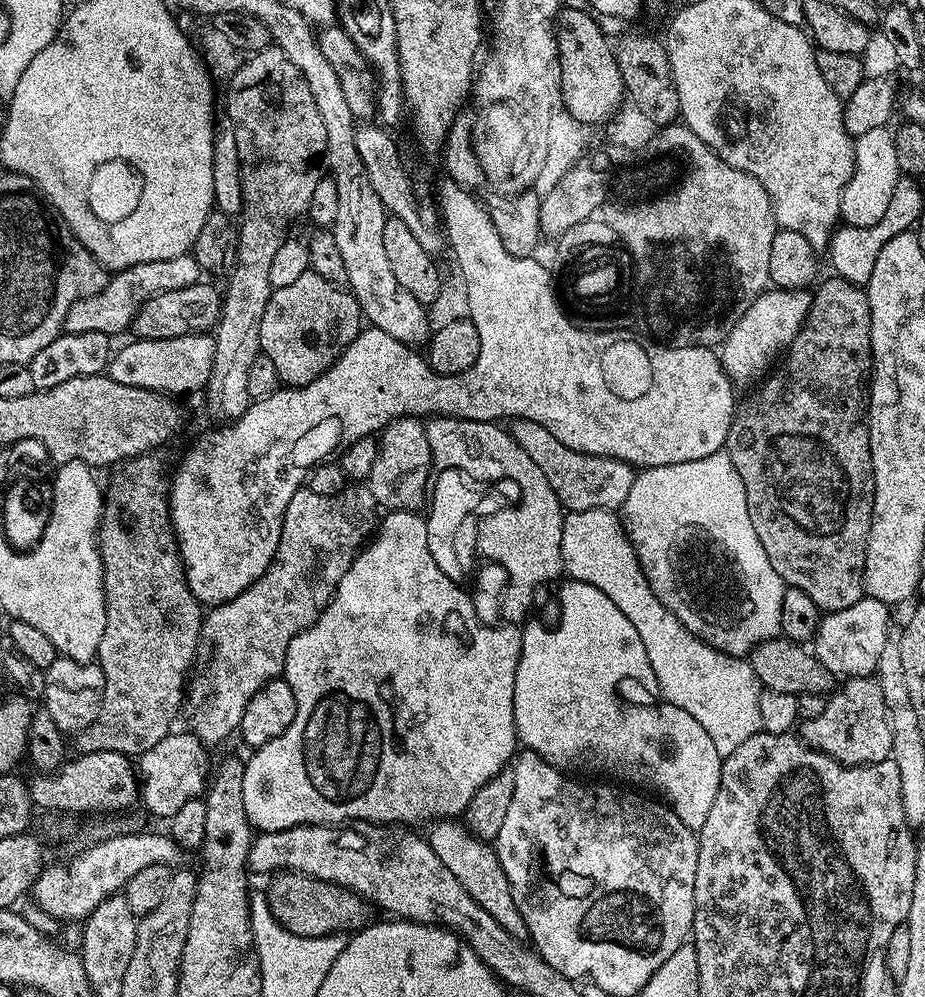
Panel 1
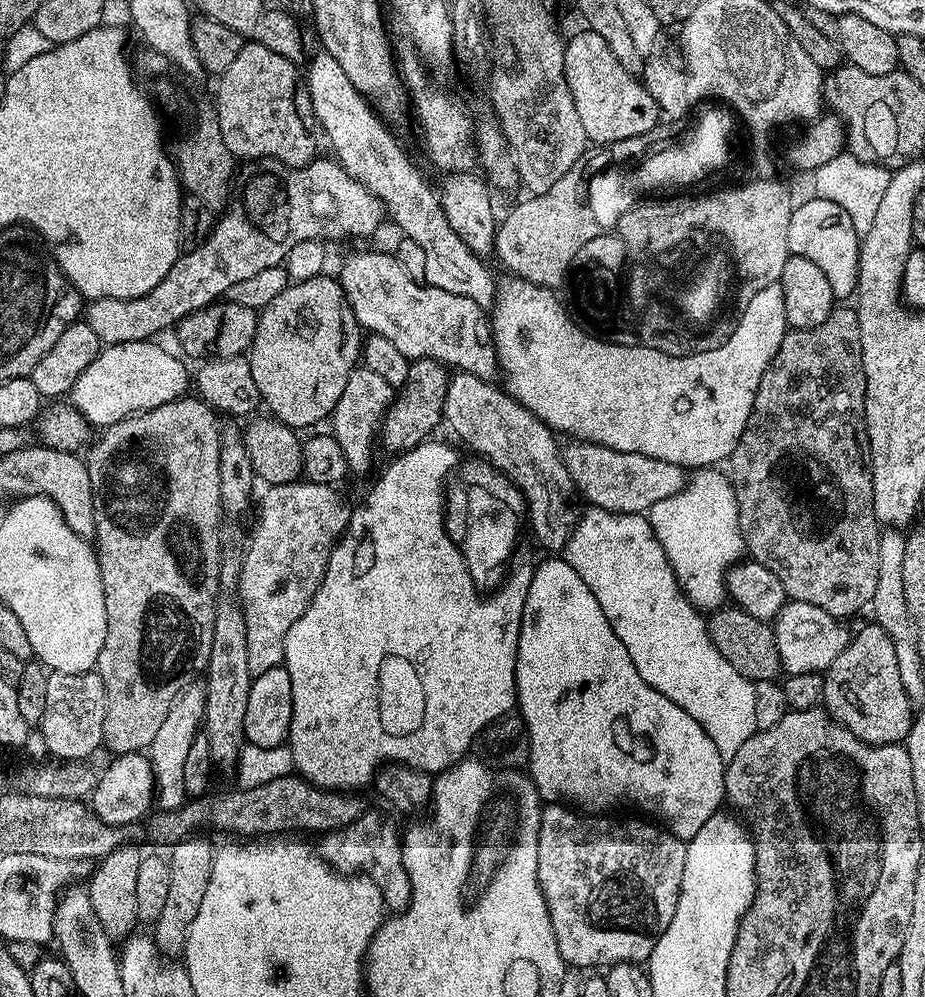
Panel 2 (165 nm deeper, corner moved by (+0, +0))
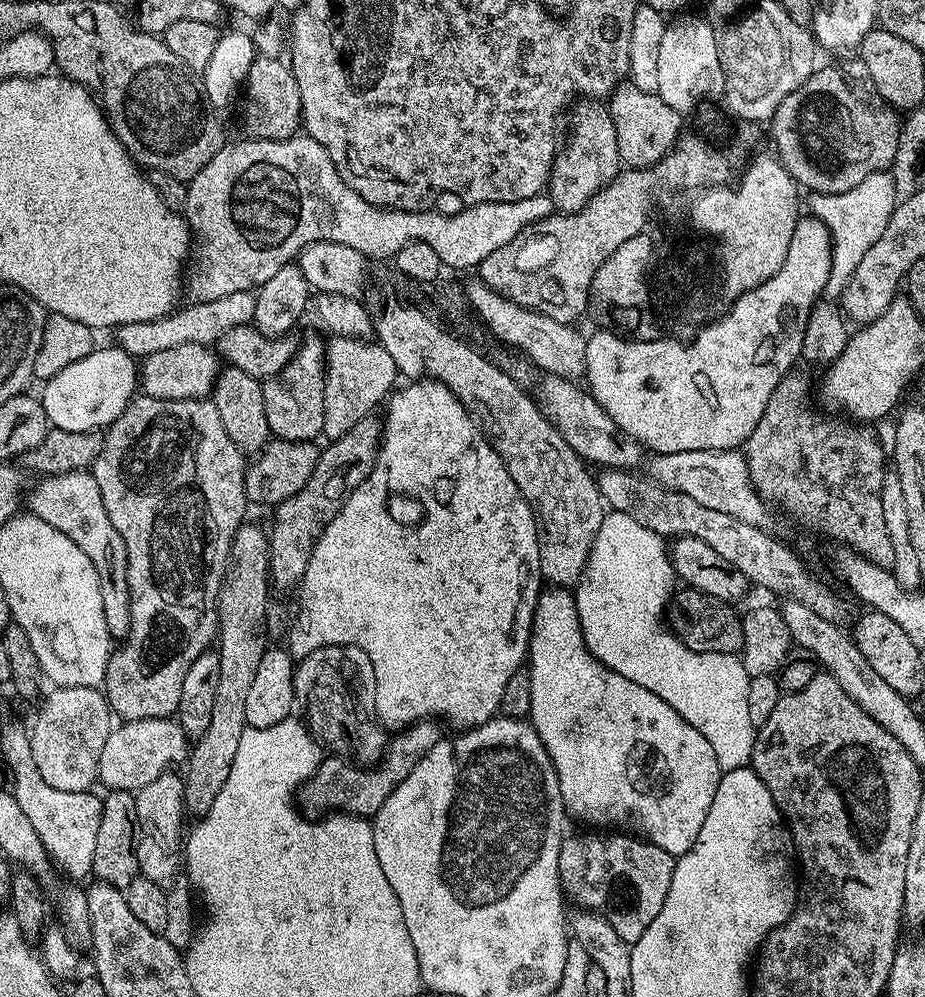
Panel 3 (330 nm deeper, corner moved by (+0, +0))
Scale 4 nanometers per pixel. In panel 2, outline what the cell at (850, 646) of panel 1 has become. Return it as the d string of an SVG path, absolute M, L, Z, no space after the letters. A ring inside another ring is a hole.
M789 599L774 621L781 669L789 676L827 672L830 662L834 662L850 643L850 631L844 624L847 623L843 619L818 610L818 606L810 606L810 602Z

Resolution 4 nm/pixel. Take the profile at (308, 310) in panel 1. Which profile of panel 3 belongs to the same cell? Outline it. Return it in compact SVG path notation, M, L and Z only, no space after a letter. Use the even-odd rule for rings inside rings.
M308 340L299 345L294 354L294 358L290 358L290 362L286 362L286 366L276 376L269 376L267 380L263 381L263 388L265 394L265 414L266 421L269 422L269 430L271 435L278 440L310 440L315 441L316 435L319 437L324 430L324 399L326 398L326 365L324 363L324 354L326 351L325 341Z

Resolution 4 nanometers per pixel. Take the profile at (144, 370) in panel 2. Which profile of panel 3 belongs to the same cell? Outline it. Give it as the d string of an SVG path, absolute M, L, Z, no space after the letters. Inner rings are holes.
M97 346L92 349L86 358L78 358L71 366L66 366L62 374L54 374L44 385L44 393L39 393L38 398L46 410L49 425L62 430L104 430L124 413L126 406L134 399L138 392L138 364L130 355L126 354L119 346L103 348Z

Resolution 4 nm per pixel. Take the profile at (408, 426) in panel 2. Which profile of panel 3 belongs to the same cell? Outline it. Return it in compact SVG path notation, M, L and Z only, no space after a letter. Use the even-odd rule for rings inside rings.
M375 415L362 417L354 427L346 430L346 434L331 441L327 445L328 449L325 447L321 451L318 466L314 466L314 474L310 474L310 482L306 482L306 486L302 486L302 490L298 490L294 498L286 498L286 502L275 505L273 512L276 513L272 516L272 528L270 527L268 532L268 575L273 585L281 584L284 588L292 589L299 585L300 579L306 574L306 566L310 566L310 554L318 538L322 538L322 530L326 530L326 526L336 517L338 510L342 510L350 494L358 490L362 482L366 482L370 470L374 470L381 439L381 421Z

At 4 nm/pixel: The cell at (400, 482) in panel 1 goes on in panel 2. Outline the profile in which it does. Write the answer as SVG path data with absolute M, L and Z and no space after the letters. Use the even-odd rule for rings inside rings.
M365 366L356 367L350 378L346 378L346 390L342 390L342 398L338 398L330 417L330 432L335 436L338 446L342 446L342 454L346 454L349 473L360 472L371 462L372 443L377 443L380 424L393 399L394 389L390 383Z

